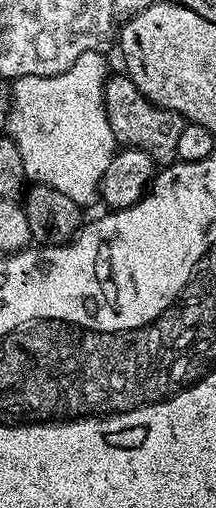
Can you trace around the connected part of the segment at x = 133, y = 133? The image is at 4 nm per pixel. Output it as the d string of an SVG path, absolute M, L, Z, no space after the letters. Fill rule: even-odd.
M125 73L111 74L107 78L102 96L108 125L112 125L115 144L140 149L151 155L155 164L158 165L169 165L178 159L176 145L180 132L187 125L180 113L172 113L168 109L157 107L155 103L148 101L148 97L144 97L144 93L140 93L140 89L136 89L134 82Z

